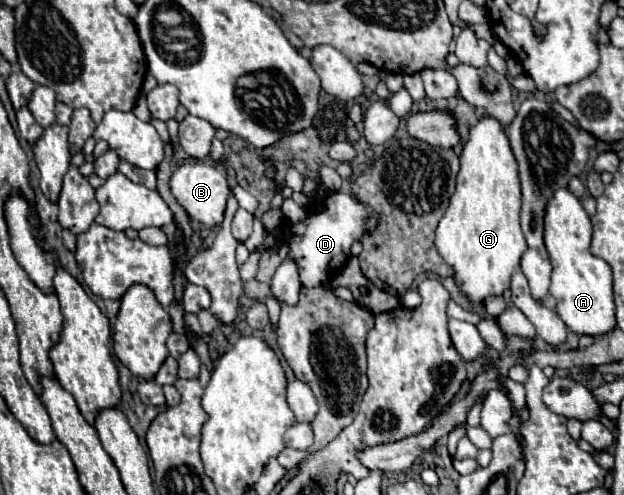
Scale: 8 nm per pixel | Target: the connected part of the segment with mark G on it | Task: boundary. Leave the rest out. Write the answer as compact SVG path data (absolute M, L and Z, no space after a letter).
M481 118L471 128L469 142L463 146L457 190L435 234L439 254L455 270L453 280L473 306L483 306L487 298L501 296L509 288L511 274L527 250L519 226L519 210L521 186L517 160L507 134L495 118Z

